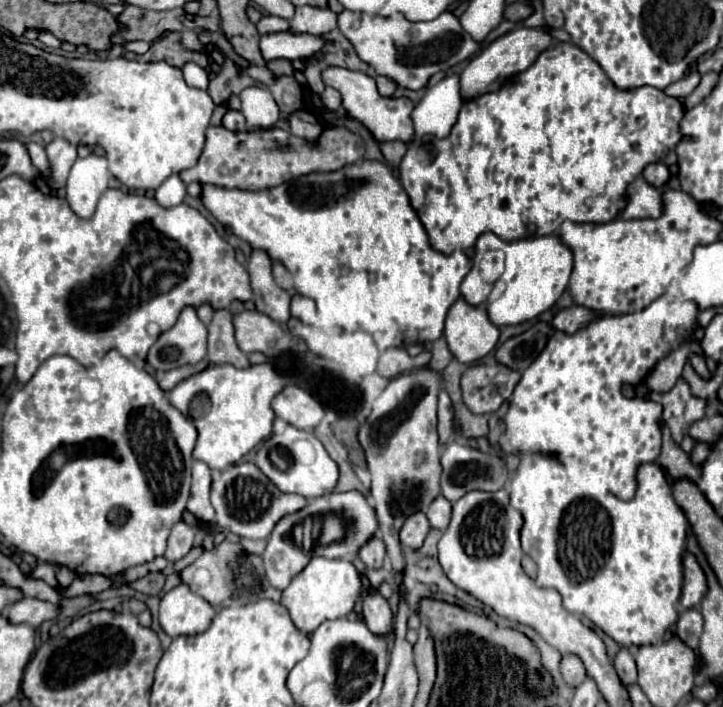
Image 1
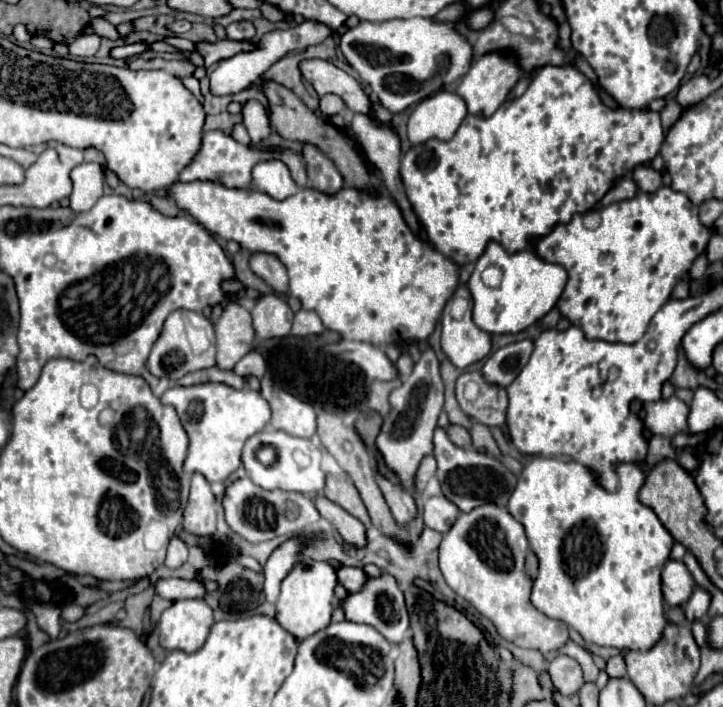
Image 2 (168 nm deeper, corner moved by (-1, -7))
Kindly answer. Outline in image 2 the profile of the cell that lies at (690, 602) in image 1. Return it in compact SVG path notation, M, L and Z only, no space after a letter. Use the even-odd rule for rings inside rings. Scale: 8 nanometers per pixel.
M668 561L662 569L662 597L668 607L682 605L690 595L696 583L692 581L692 575L688 573L686 565L682 561Z

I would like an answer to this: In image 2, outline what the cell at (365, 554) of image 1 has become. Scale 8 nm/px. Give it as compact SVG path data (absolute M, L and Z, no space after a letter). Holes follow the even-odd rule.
M320 493L314 495L312 501L314 501L316 509L320 511L320 515L324 519L328 519L332 527L336 527L336 531L342 535L344 541L348 541L352 545L364 545L364 541L366 541L366 529L364 529L364 525L356 517L352 517L340 505L332 503L330 499L326 499Z

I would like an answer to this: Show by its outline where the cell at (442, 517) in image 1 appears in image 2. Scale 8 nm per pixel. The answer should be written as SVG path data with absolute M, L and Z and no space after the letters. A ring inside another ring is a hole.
M444 495L430 497L424 501L424 525L440 533L446 533L454 525L458 513L460 509Z

